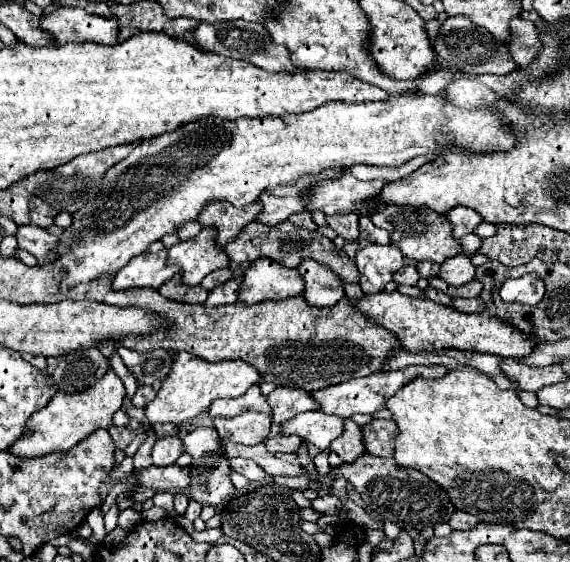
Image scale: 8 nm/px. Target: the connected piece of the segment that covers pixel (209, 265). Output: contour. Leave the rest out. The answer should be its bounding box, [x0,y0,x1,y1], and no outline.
[167,227,229,285]

